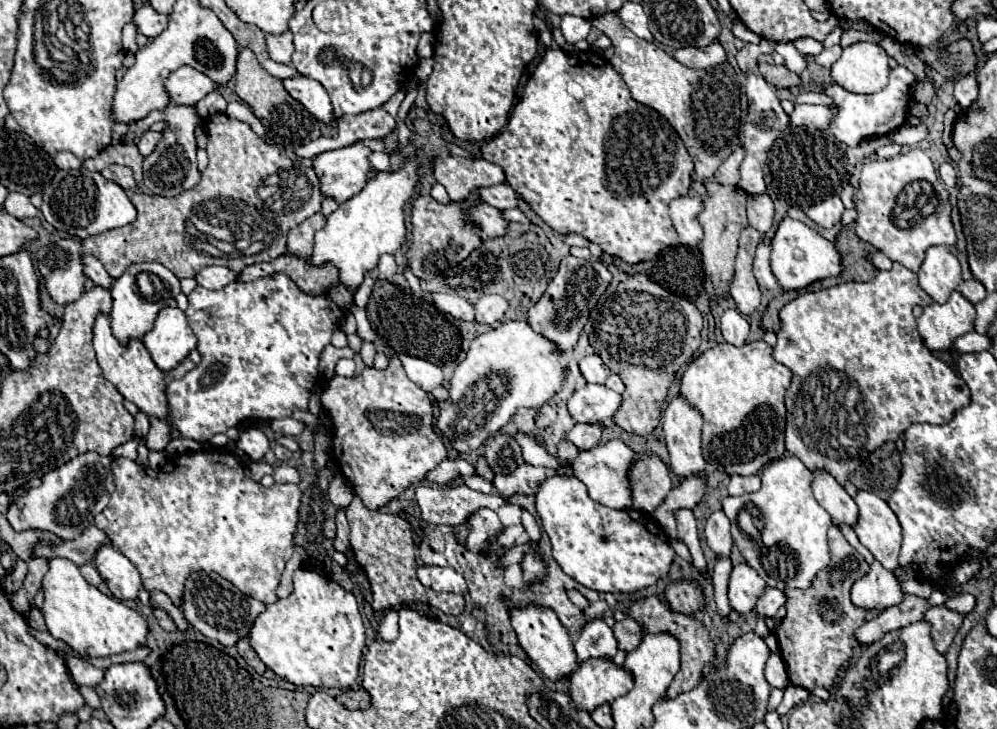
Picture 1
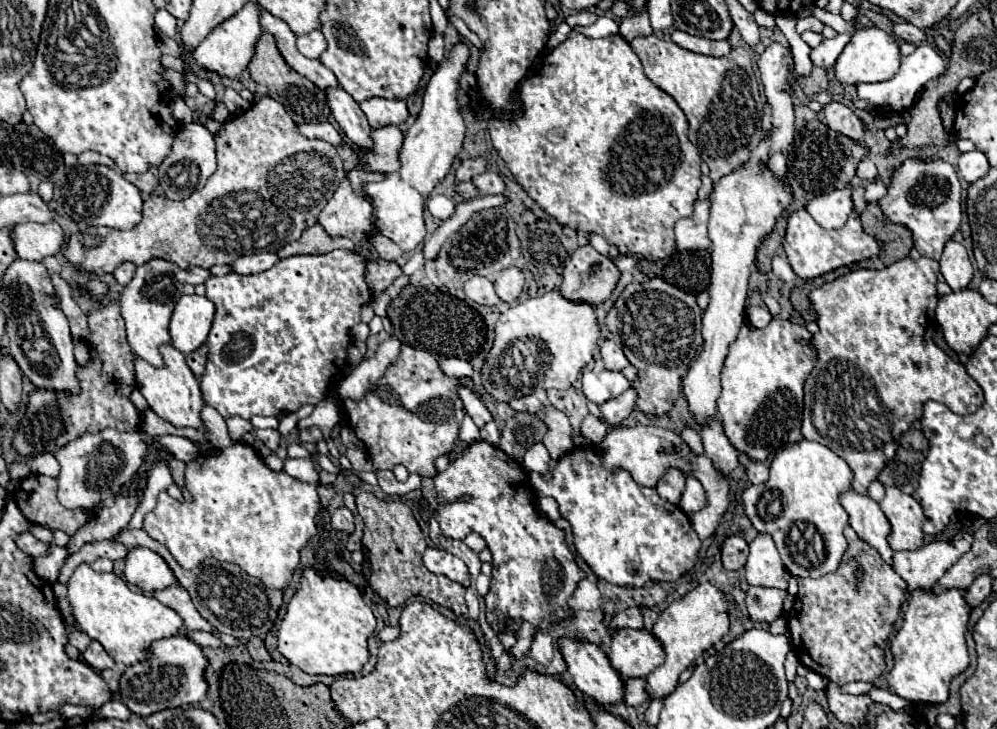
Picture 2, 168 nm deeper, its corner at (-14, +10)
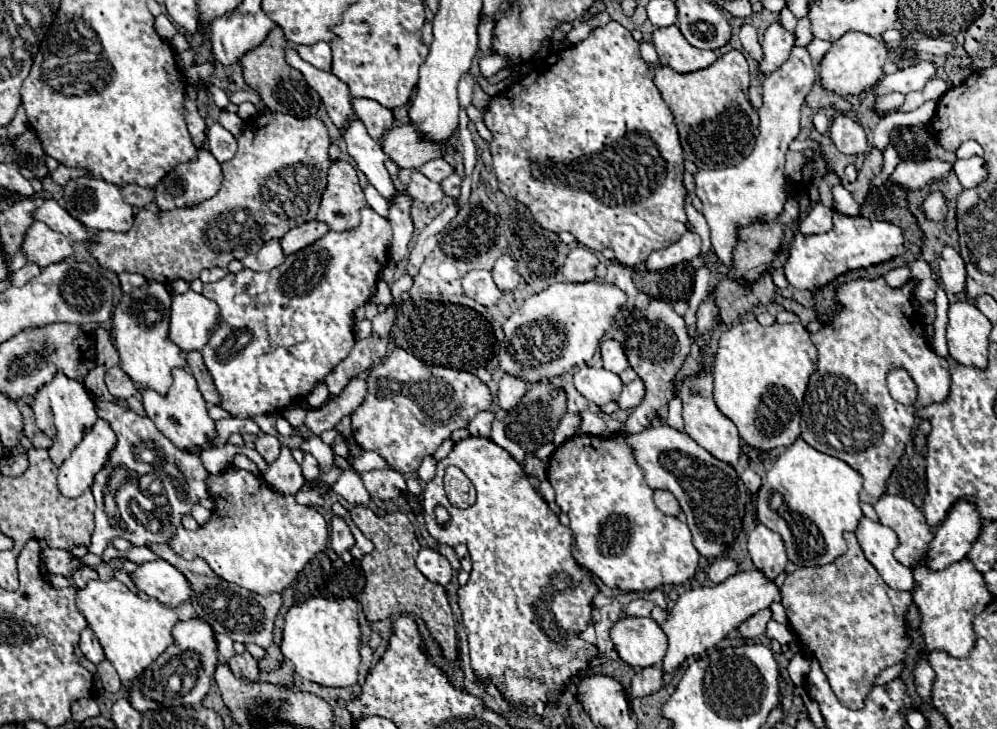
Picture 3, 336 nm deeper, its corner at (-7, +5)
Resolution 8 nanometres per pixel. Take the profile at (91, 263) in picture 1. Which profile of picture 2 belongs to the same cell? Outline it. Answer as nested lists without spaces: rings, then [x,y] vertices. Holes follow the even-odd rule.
[[[121,263],[121,265],[113,271],[113,277],[117,279],[117,283],[127,285],[127,283],[131,281],[133,273],[135,273],[135,265],[133,265],[133,263]]]

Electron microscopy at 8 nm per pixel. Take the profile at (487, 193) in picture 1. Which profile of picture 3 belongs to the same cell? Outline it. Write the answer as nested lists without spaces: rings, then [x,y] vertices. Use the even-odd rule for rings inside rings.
[[[450,174],[448,178],[444,178],[444,180],[440,182],[442,192],[444,192],[446,196],[450,196],[450,198],[458,198],[458,196],[460,196],[460,184],[462,184],[462,178],[460,178],[458,174]]]

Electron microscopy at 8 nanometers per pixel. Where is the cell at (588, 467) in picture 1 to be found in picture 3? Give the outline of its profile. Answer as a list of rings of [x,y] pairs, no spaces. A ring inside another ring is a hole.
[[[668,424],[648,428],[640,434],[630,434],[628,442],[634,448],[636,462],[640,462],[644,468],[650,488],[668,490],[680,502],[698,554],[710,560],[730,550],[742,530],[744,510],[750,500],[748,490],[736,470],[698,446],[686,432],[680,432]]]

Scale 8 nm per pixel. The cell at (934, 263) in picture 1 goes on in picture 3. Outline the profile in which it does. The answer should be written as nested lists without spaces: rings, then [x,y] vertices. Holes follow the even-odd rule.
[[[946,246],[940,254],[940,278],[942,278],[942,284],[944,284],[944,290],[946,292],[952,292],[952,294],[960,294],[964,292],[966,288],[966,268],[964,268],[964,260],[962,256]]]

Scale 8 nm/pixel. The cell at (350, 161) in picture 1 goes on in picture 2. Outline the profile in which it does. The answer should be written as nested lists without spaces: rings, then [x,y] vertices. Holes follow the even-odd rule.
[[[389,125],[371,131],[373,147],[361,147],[365,155],[365,169],[371,173],[395,173],[399,169],[399,149],[403,143],[403,133],[399,127]]]

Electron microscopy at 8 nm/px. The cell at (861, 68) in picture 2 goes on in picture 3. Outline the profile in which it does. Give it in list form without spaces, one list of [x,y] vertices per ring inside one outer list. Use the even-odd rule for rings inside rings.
[[[848,32],[836,42],[832,42],[830,50],[824,54],[820,62],[820,84],[822,88],[838,94],[838,96],[852,96],[870,90],[882,76],[884,62],[888,60],[888,48],[882,40],[876,40],[868,34]]]

